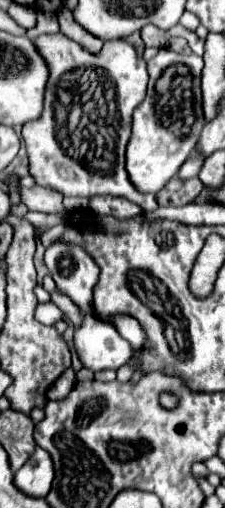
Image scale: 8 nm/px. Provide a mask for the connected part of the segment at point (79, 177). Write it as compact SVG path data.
M62 32L38 36L34 44L50 68L44 112L38 120L24 124L22 130L30 158L30 174L34 176L36 184L54 188L64 196L86 196L86 198L120 196L136 202L146 212L156 210L158 204L154 194L142 194L134 190L126 174L126 144L130 138L132 112L136 106L140 106L140 102L146 96L146 84L148 84L146 62L138 58L134 48L124 40L104 42L100 56L82 50L82 46L66 38Z

